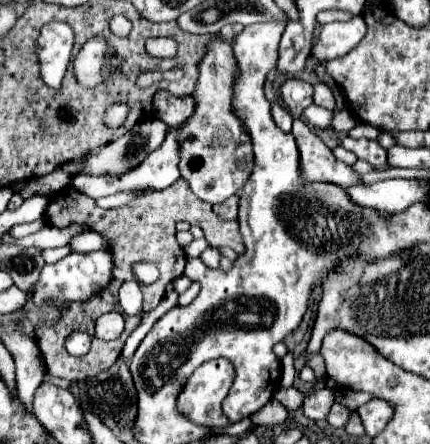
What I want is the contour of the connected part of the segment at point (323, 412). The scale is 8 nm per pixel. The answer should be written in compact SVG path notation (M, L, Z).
M321 389L321 391L303 399L303 413L313 421L327 419L333 403L335 403L333 391L331 389Z

